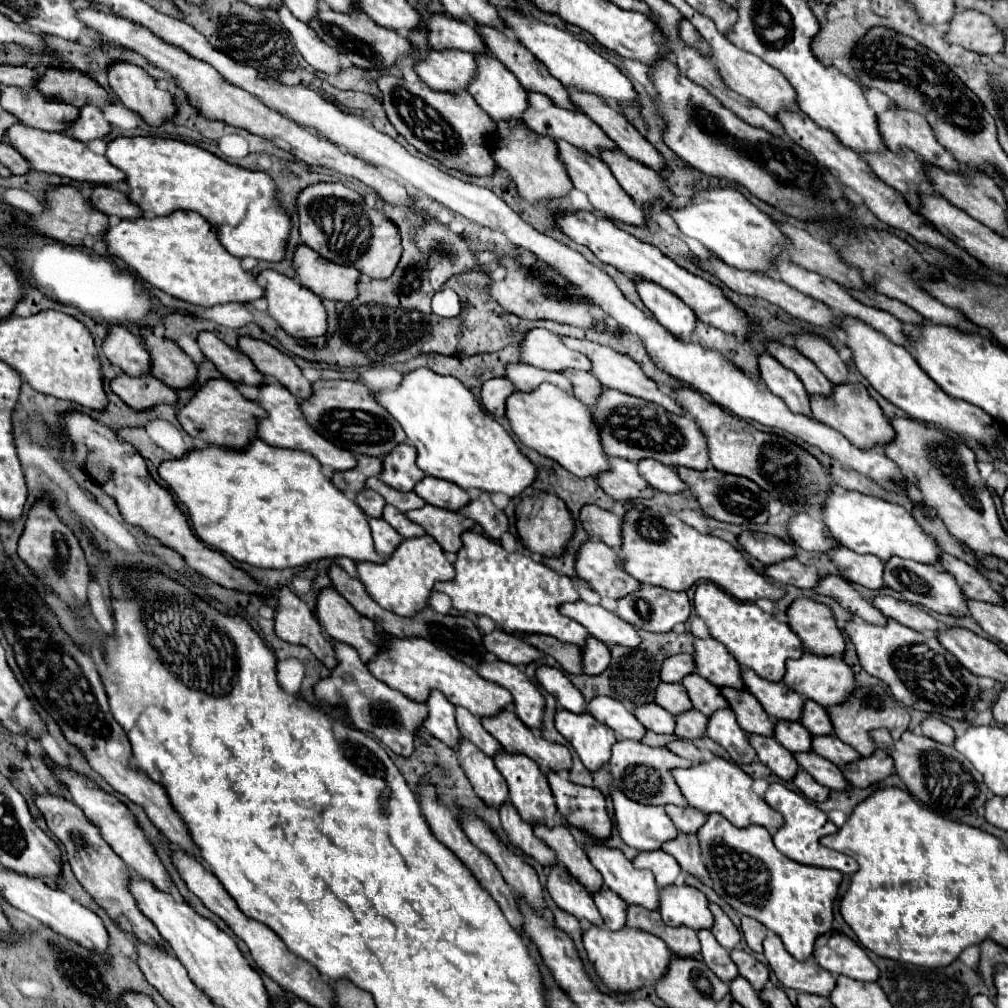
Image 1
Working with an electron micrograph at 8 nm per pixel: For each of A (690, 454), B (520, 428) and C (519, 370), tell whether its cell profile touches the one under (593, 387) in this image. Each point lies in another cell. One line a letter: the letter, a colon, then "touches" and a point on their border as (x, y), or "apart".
A: touches (598, 397)
B: touches (579, 400)
C: touches (568, 379)

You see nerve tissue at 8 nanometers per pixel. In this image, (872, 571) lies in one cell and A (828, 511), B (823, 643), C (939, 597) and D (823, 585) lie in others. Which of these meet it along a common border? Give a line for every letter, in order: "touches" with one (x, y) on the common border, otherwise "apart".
A: touches (860, 553)
B: apart
C: touches (882, 573)
D: touches (847, 579)

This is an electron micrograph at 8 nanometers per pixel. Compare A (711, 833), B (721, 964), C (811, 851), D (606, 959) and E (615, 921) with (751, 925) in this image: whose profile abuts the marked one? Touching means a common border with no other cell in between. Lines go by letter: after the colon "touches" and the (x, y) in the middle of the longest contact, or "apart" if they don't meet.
A: touches (756, 919)
B: apart
C: apart
D: apart
E: apart

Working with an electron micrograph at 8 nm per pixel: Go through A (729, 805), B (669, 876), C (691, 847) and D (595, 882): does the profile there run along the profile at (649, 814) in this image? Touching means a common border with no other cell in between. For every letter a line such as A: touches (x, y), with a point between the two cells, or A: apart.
A: apart
B: touches (650, 850)
C: touches (669, 839)
D: apart

